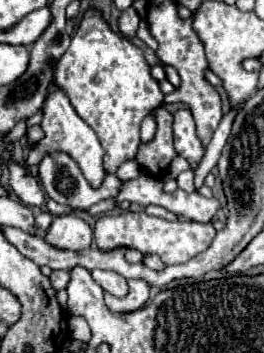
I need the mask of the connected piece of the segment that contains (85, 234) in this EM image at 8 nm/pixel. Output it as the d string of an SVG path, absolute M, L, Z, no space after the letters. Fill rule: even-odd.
M62 215L52 221L44 241L56 249L82 251L82 249L88 249L92 243L92 229L80 217Z

